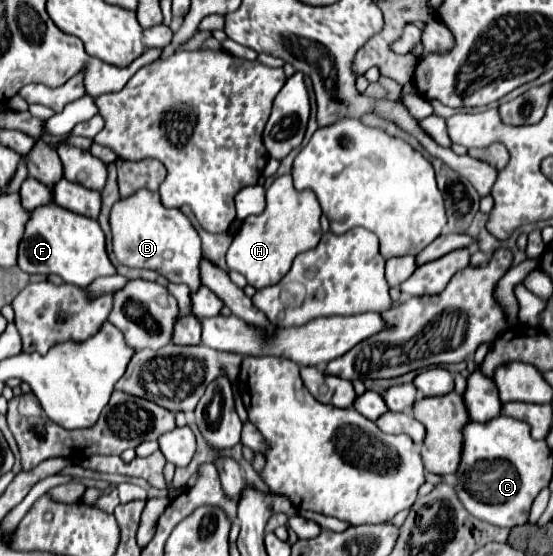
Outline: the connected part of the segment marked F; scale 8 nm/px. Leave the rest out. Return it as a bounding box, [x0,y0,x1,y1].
[17,203,115,287]

